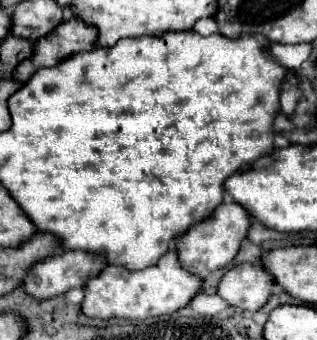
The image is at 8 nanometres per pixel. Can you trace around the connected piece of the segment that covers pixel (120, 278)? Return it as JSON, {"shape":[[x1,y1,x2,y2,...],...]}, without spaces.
{"shape":[[166,252,158,264,148,266,140,272,124,272,124,268,104,268,96,278,90,278,84,286,84,300,82,312,88,318,112,320,112,318,126,318,126,320,146,320,156,316,174,314,176,310,184,308,192,296,200,290,200,280,190,272,182,270,178,264,176,252]]}

